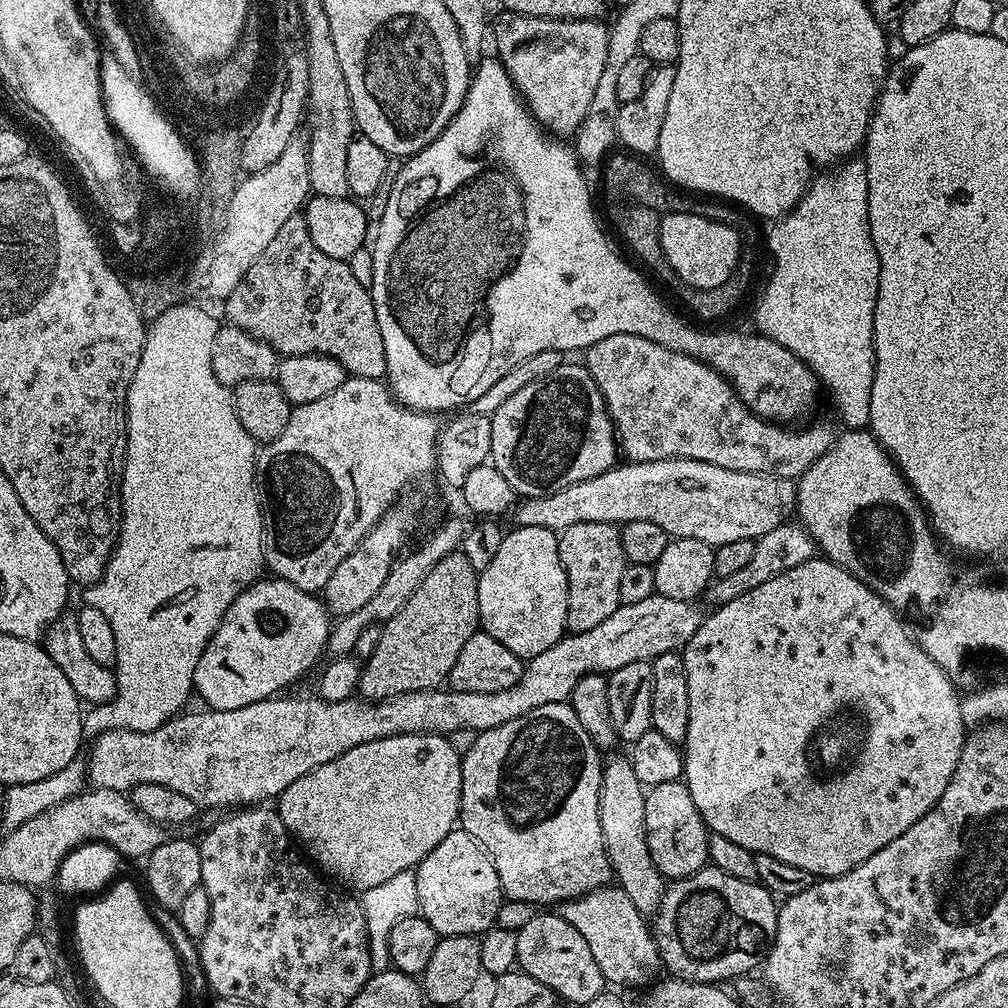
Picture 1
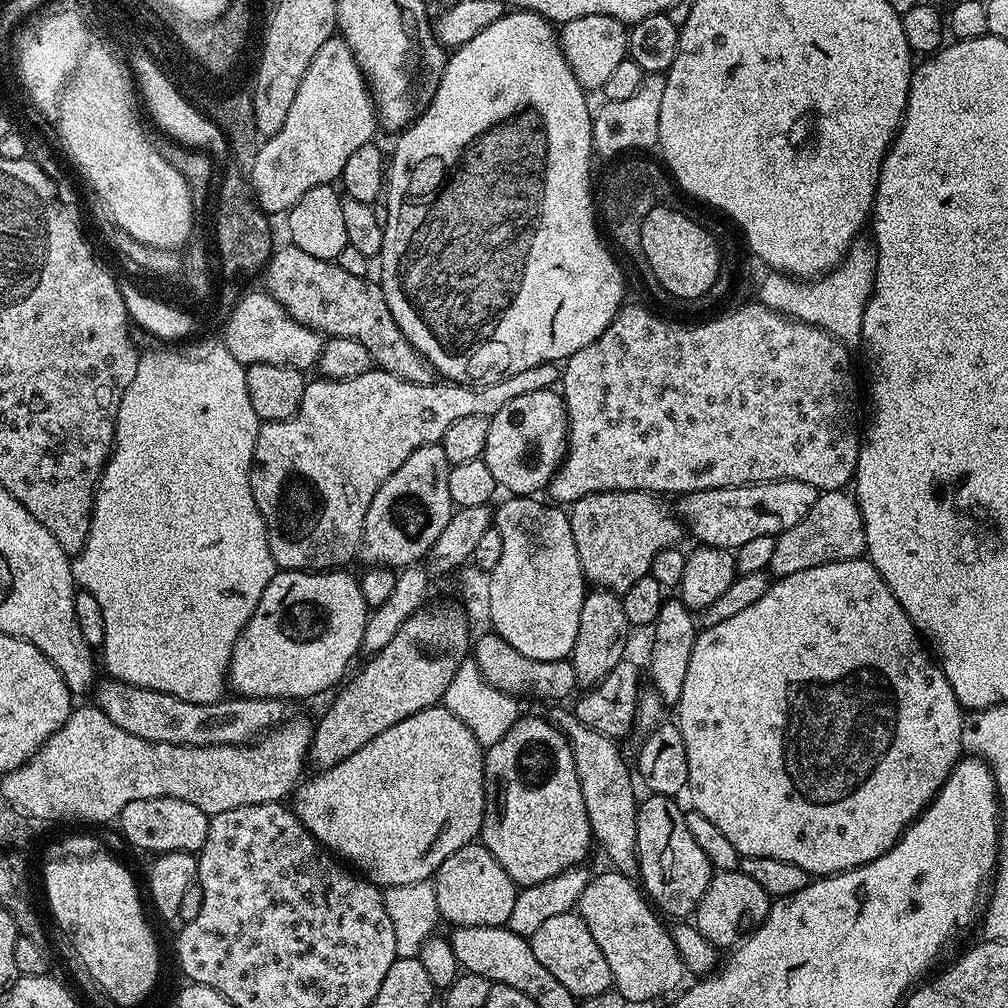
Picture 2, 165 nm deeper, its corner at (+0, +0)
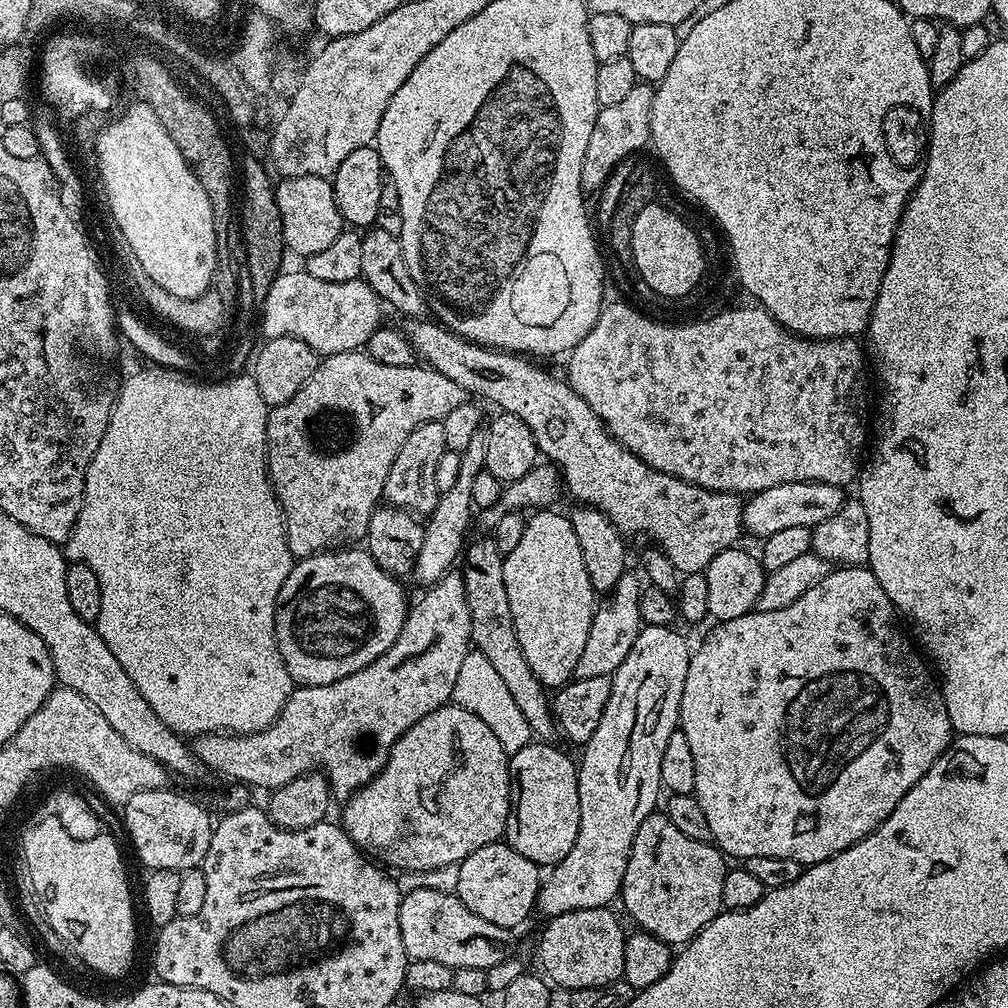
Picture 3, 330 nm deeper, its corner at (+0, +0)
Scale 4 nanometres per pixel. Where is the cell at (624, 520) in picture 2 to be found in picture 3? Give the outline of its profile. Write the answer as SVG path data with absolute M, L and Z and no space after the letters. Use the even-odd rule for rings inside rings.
M412 318L407 321L408 325L403 325L402 331L407 336L410 346L412 347L413 353L417 357L420 356L427 367L433 368L438 374L446 374L446 378L450 378L450 382L458 382L458 386L462 386L462 390L466 394L472 392L481 401L493 400L497 404L497 409L500 412L509 412L514 414L518 418L522 418L522 422L526 422L526 426L530 426L530 434L534 434L534 442L536 443L539 455L547 458L551 463L555 464L560 469L560 475L562 477L563 487L570 495L576 499L581 505L589 508L597 508L602 510L610 518L610 522L614 522L614 526L620 532L624 533L625 537L632 538L632 536L649 536L651 543L657 548L661 548L666 554L666 558L670 558L670 562L674 562L674 566L682 574L689 572L703 572L705 568L710 566L710 562L718 554L722 554L722 550L733 547L737 543L736 540L739 536L742 536L744 532L744 500L741 499L737 493L734 492L715 492L714 490L706 490L702 486L694 486L690 482L686 482L682 478L674 478L670 474L666 474L662 470L656 470L651 468L646 462L642 462L642 458L638 458L629 450L626 446L622 446L619 442L613 438L611 432L600 421L600 416L594 414L594 410L589 406L582 398L575 392L574 389L568 385L567 379L555 376L552 372L547 372L544 368L539 368L539 363L533 362L531 359L525 358L520 354L513 354L511 352L501 352L494 348L485 348L483 344L474 344L469 340L464 340L460 336L456 336L453 332L448 331L443 324L437 322L432 318Z

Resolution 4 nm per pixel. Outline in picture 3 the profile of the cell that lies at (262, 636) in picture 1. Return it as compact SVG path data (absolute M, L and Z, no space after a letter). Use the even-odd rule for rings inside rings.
M349 546L343 550L319 552L316 556L297 559L292 565L291 574L288 575L282 586L280 597L276 603L276 641L278 642L278 650L286 662L286 670L292 675L292 679L297 685L326 686L330 682L338 682L338 678L346 678L346 674L354 674L358 670L362 670L362 666L370 666L370 662L382 658L382 654L386 654L386 650L390 650L390 646L394 646L404 625L404 620L408 617L410 599L408 600L403 586L400 585L403 583L386 570L382 570L382 566L378 566L378 562L374 562L374 558L367 550L360 549L359 552L358 549L359 547Z

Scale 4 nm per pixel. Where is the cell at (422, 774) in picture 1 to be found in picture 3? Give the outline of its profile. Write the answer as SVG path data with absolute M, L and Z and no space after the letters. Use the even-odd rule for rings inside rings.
M449 702L443 708L426 714L426 718L422 718L414 726L410 726L410 730L406 730L406 734L402 734L402 738L398 738L398 742L394 742L383 770L369 784L363 784L360 789L343 801L344 820L342 819L342 827L350 839L359 846L361 852L389 869L401 868L400 872L404 874L409 872L424 873L438 867L459 865L460 861L466 859L470 854L474 854L474 850L482 850L482 846L497 843L504 835L508 815L512 809L512 779L508 769L509 755L502 746L502 742L498 742L494 730L490 730L490 726L486 726L486 722L482 722L482 718L470 714L470 710L462 710L456 704Z

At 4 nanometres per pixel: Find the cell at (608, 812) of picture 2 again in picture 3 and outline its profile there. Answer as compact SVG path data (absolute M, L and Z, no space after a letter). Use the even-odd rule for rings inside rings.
M495 539L476 540L467 545L462 553L462 575L466 586L466 606L470 606L470 630L475 651L486 654L486 659L494 665L494 670L502 677L502 682L510 689L518 710L530 722L533 733L540 738L548 738L554 732L554 717L549 693L540 679L530 670L522 646L518 646L518 634L514 630L514 618L510 614L510 602L506 599L506 578L502 578L505 553L498 550Z

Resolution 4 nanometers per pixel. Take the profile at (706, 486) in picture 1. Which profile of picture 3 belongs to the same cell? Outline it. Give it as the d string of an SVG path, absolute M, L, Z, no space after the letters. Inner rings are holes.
M786 482L782 486L770 486L770 490L749 495L744 500L744 532L763 538L793 526L813 529L826 522L826 518L834 518L834 514L842 510L845 499L844 488L830 486L826 482Z

